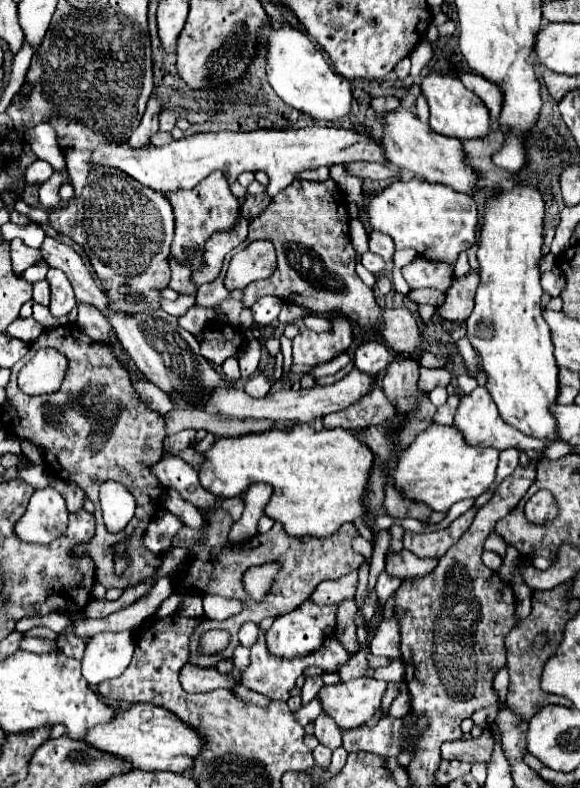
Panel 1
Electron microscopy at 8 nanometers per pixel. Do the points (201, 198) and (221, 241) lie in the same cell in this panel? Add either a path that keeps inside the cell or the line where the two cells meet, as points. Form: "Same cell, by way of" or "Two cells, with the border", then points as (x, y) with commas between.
Two cells, with the border (192, 272), (200, 271), (205, 266), (203, 255), (206, 242), (216, 232), (233, 230), (239, 224), (241, 217)

